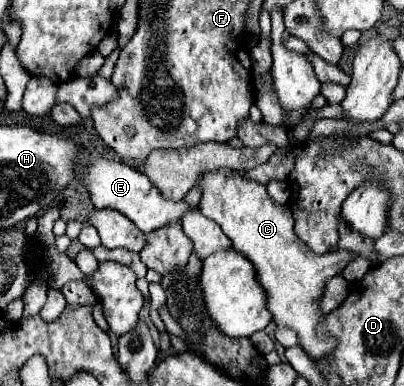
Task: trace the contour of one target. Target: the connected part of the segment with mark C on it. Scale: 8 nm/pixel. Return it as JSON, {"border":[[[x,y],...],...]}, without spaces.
{"border":[[[222,167],[218,171],[208,171],[198,179],[202,187],[202,199],[198,209],[202,215],[216,221],[226,237],[232,239],[232,247],[246,255],[256,271],[262,287],[268,295],[268,309],[278,325],[296,329],[300,337],[300,347],[312,357],[324,357],[336,341],[318,339],[316,325],[324,317],[318,309],[318,299],[322,295],[326,279],[340,273],[358,255],[352,251],[330,251],[326,255],[314,255],[294,233],[294,217],[288,205],[278,205],[266,191],[266,185],[244,177],[240,171]]]}

